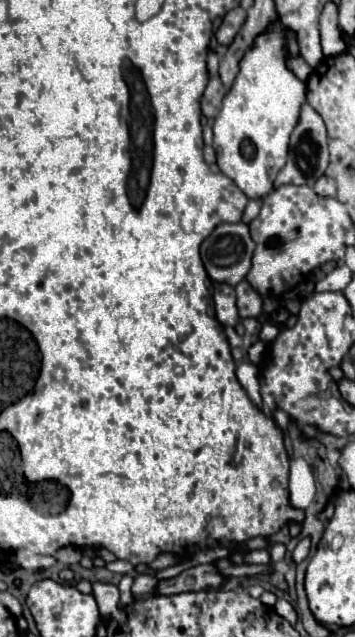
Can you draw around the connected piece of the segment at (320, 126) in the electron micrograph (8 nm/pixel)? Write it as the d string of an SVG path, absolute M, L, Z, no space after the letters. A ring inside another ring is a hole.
M304 103L300 107L300 117L298 117L294 133L290 137L288 163L278 173L276 185L286 185L286 183L292 183L292 185L314 185L316 179L320 179L324 175L326 167L328 167L328 133L326 133L326 125L324 125L322 117L308 103Z

